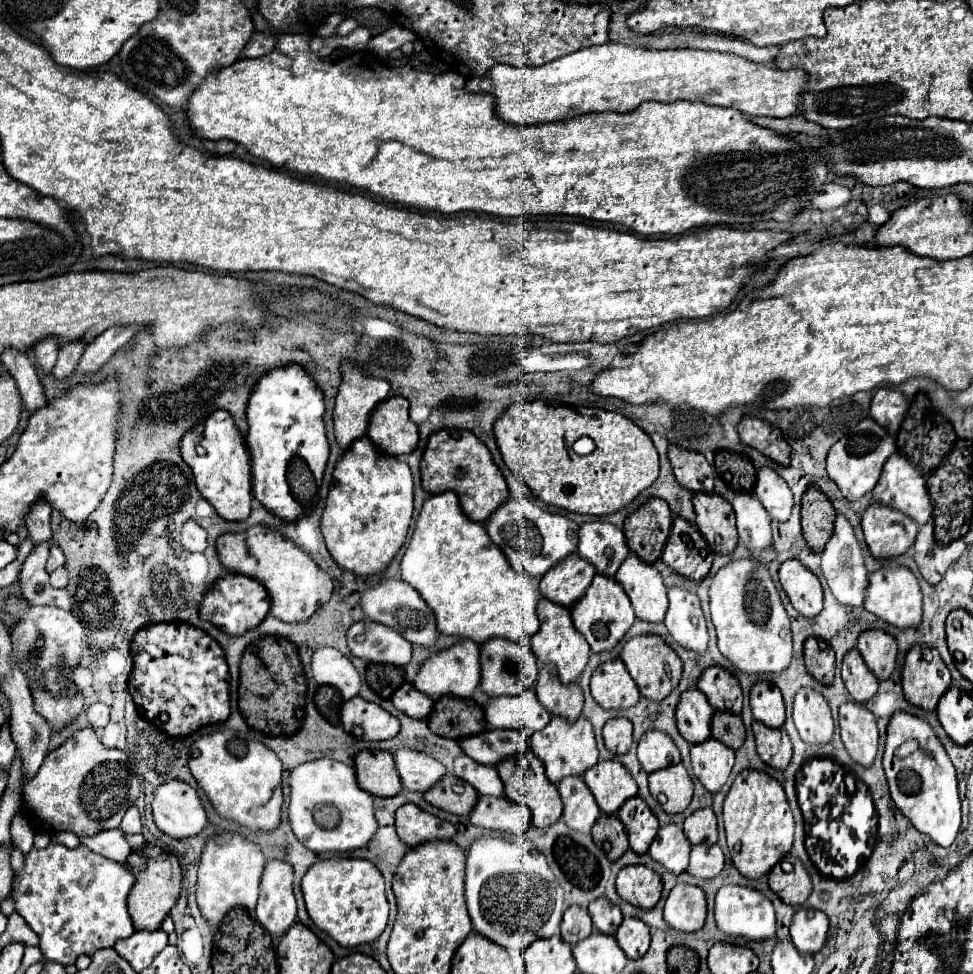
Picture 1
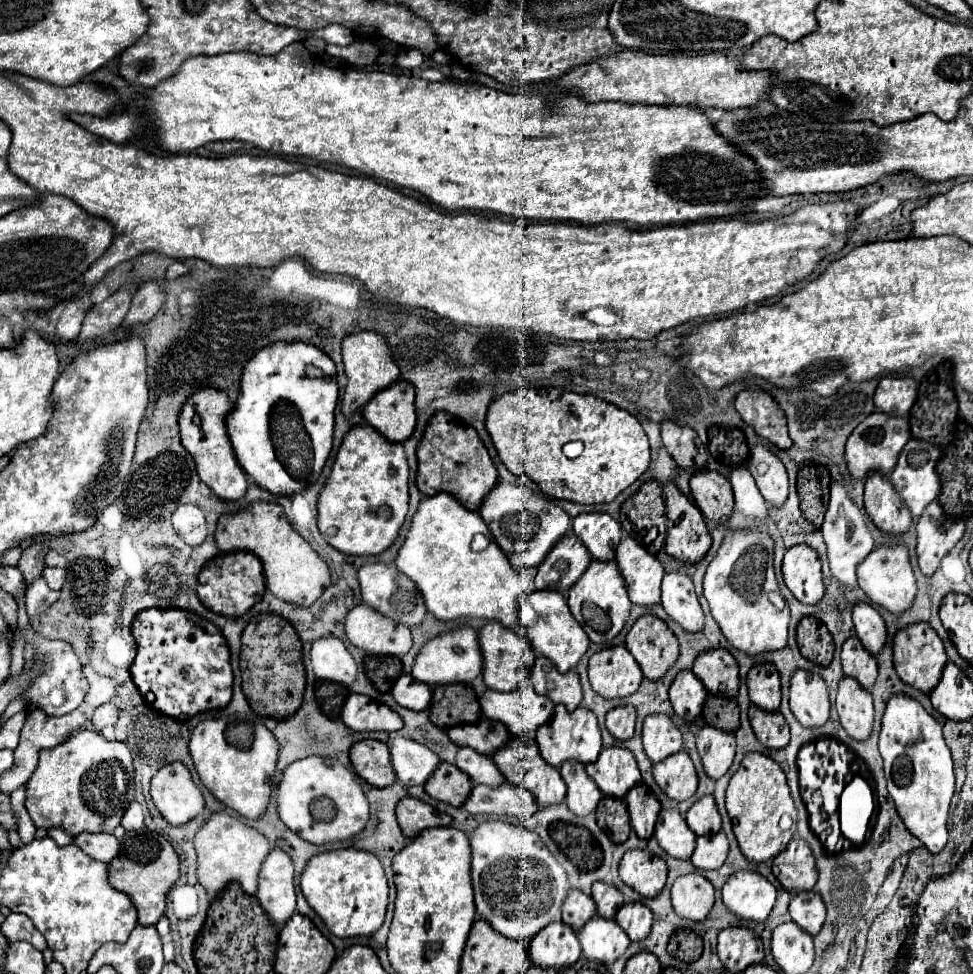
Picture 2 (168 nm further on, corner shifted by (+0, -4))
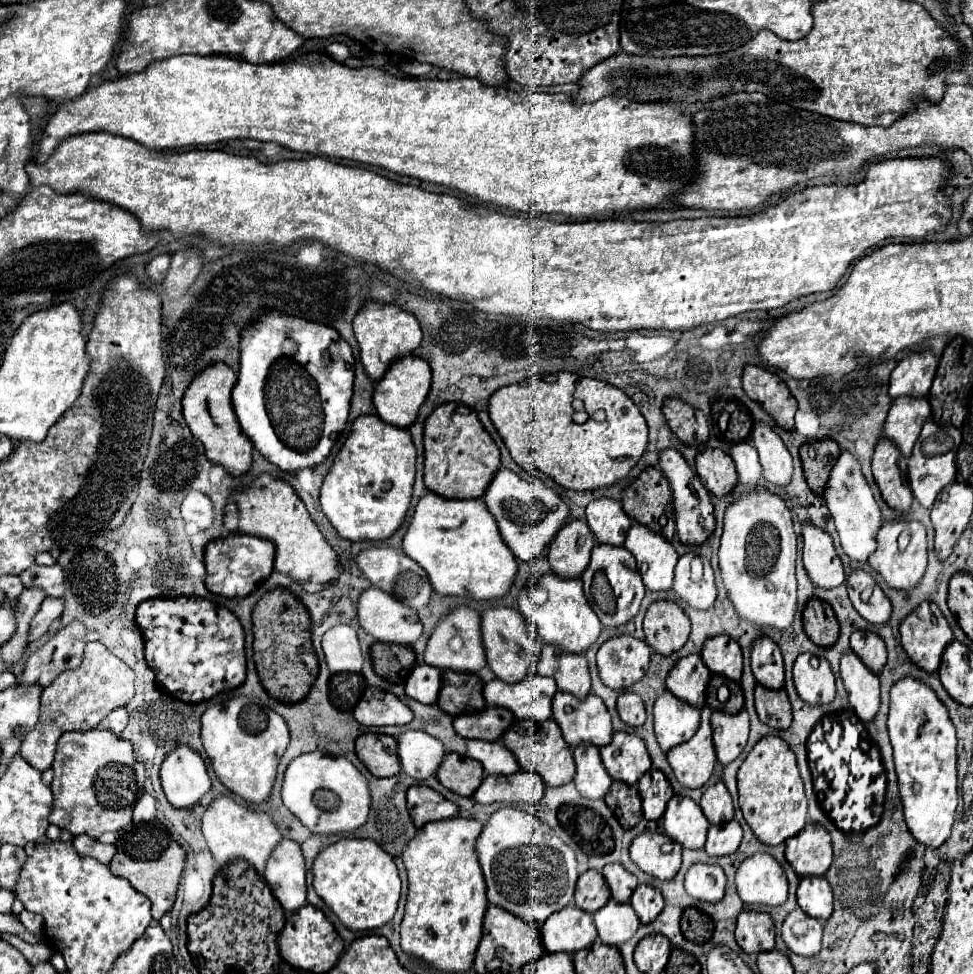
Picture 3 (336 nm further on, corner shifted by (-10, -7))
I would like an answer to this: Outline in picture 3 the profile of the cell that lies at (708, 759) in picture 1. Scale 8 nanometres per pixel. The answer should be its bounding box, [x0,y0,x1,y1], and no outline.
[711,709,749,765]

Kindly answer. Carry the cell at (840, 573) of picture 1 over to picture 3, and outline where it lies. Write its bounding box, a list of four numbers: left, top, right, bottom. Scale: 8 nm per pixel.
[825,451,881,563]

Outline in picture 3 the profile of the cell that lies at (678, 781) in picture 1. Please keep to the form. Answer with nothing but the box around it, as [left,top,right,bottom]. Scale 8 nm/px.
[667,707,715,789]

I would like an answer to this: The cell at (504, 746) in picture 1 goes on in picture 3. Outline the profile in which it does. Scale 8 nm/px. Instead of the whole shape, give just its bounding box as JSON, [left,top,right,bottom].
[453,707,513,741]

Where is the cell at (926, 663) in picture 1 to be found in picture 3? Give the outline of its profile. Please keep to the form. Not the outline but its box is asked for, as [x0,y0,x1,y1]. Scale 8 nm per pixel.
[901,603,953,673]

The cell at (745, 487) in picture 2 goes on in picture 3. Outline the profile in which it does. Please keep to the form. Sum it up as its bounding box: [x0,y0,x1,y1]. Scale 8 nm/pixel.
[731,441,761,489]

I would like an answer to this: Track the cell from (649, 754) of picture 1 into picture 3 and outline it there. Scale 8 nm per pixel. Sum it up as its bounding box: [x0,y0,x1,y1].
[653,691,701,751]

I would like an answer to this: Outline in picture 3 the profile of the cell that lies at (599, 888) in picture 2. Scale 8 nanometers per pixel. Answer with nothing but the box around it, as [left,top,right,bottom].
[603,863,637,903]

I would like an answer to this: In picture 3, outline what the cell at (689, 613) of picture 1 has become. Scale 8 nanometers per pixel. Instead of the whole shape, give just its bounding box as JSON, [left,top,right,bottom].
[673,553,717,611]

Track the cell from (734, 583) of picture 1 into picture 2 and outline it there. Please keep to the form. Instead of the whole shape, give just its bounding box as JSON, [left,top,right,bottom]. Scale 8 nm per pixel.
[703,530,789,656]

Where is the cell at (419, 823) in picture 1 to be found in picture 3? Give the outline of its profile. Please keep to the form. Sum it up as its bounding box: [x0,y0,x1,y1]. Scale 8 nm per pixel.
[407,785,459,829]

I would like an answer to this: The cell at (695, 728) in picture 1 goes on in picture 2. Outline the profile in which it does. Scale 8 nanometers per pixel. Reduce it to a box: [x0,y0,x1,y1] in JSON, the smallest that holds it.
[669,670,705,722]

